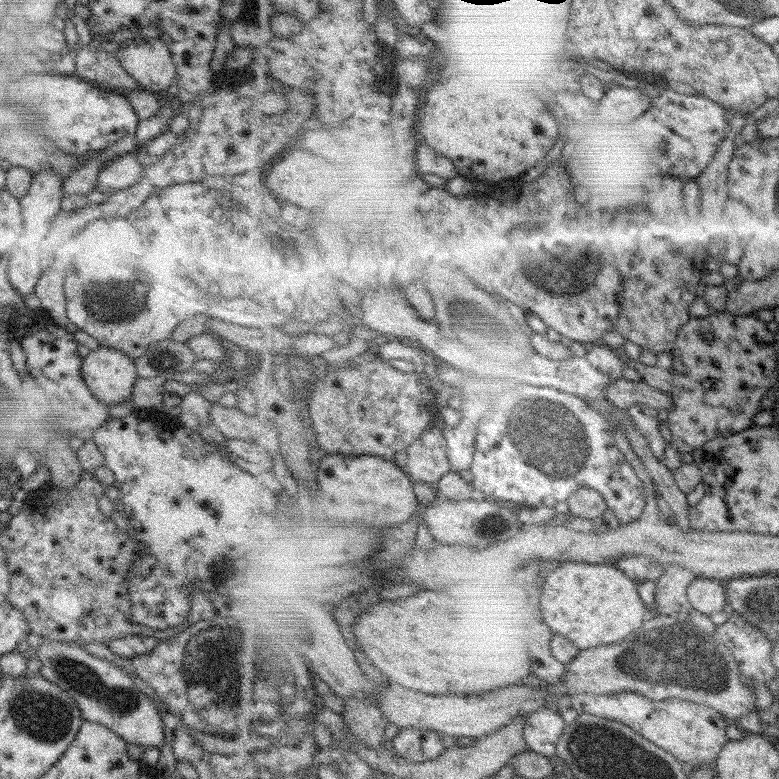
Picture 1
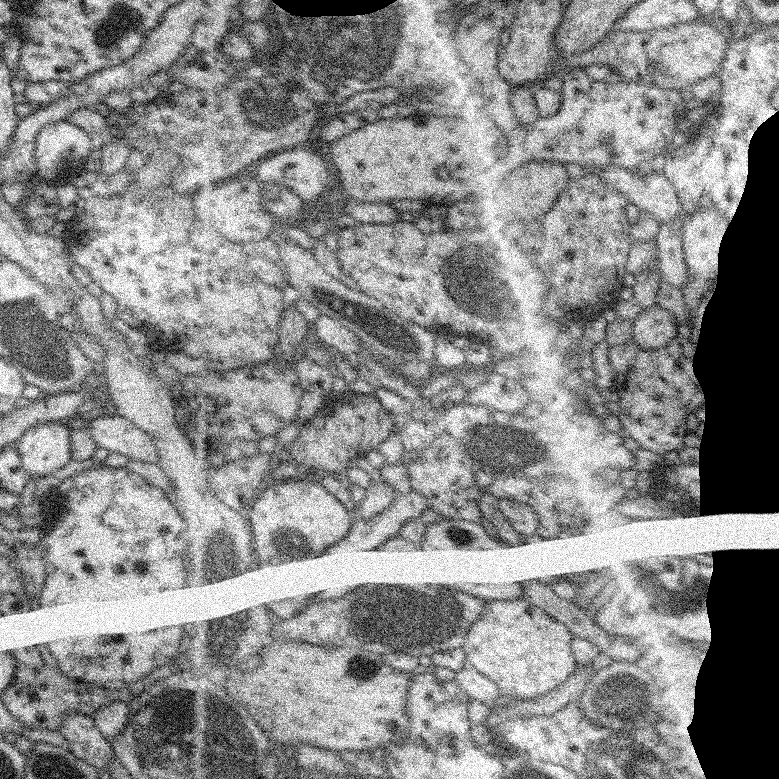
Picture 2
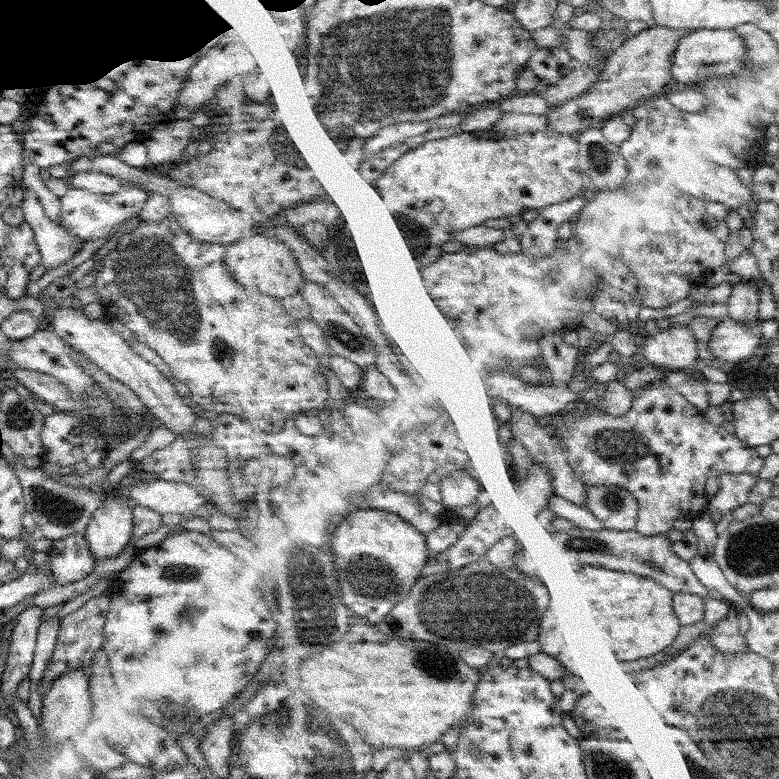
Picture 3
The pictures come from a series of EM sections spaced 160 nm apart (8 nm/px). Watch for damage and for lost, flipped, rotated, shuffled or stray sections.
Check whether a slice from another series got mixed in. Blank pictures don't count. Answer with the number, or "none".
none

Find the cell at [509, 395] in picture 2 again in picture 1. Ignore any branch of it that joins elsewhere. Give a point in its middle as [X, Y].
[624, 394]

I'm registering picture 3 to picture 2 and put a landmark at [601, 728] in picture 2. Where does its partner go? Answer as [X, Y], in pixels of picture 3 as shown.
[717, 687]

